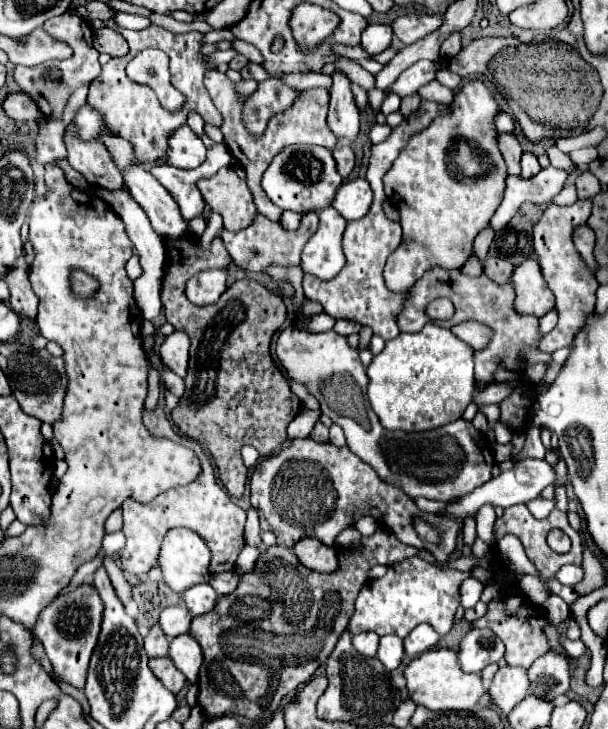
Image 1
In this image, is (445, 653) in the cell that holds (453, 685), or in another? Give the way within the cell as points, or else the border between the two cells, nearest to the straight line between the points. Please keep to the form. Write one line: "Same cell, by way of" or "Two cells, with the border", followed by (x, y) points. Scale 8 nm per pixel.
Same cell, by way of (439, 673)

